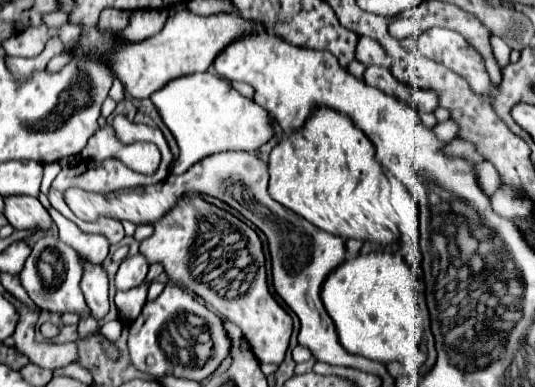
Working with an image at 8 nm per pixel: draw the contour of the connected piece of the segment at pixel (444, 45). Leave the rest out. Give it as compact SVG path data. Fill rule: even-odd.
M431 28L417 38L417 46L425 58L435 60L463 76L469 86L473 86L473 92L493 92L481 54L459 32L447 28Z

